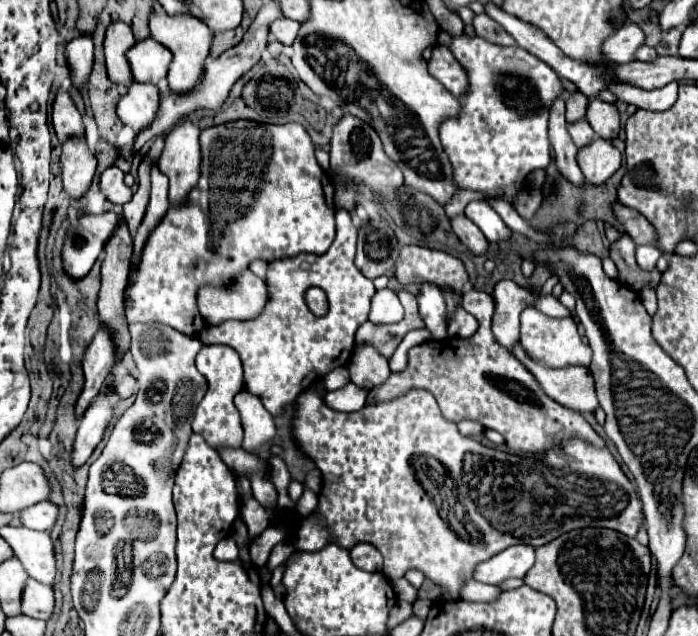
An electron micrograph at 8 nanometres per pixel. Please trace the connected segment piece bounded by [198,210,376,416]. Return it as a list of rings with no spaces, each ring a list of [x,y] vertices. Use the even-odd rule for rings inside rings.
[[[336,210],[336,238],[324,254],[298,254],[294,258],[282,258],[270,262],[270,274],[266,284],[270,286],[270,304],[264,314],[254,320],[228,320],[218,326],[208,326],[200,332],[204,344],[228,344],[232,346],[244,364],[244,388],[260,396],[270,414],[282,414],[296,394],[312,386],[312,382],[328,374],[338,366],[346,366],[354,348],[354,332],[368,320],[370,302],[376,292],[372,280],[368,280],[356,266],[356,238],[358,232],[346,210]],[[320,286],[328,294],[328,314],[314,316],[306,302],[304,290]]]

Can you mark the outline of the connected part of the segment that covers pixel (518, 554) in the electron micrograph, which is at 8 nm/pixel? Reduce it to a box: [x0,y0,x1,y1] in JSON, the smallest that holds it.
[474,544,534,584]

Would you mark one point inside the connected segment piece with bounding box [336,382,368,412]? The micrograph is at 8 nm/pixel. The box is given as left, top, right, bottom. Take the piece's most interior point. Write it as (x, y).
(355, 397)

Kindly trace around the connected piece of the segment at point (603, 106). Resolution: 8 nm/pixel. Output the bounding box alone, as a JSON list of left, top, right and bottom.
[586,98,620,140]

